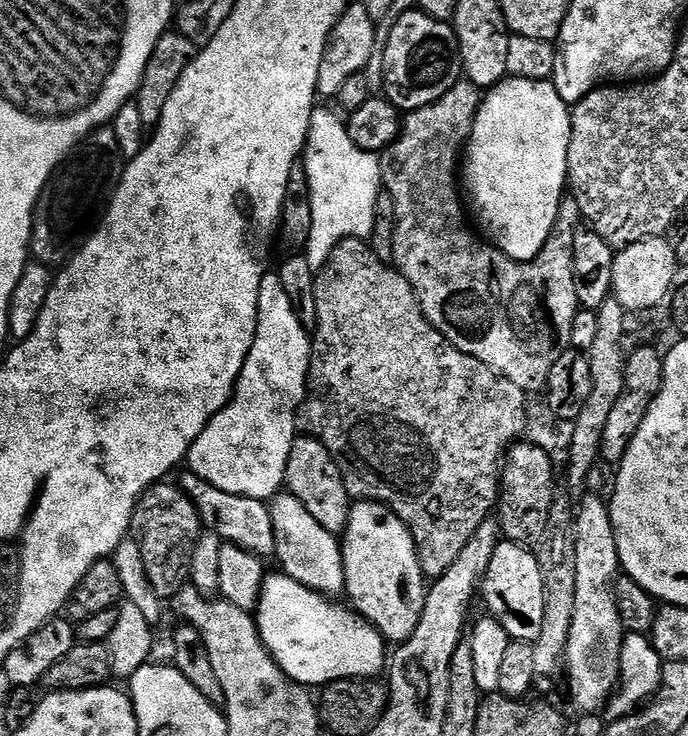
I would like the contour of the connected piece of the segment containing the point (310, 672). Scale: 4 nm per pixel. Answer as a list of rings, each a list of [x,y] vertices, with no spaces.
[[[275,575],[264,577],[254,619],[274,662],[295,684],[327,686],[335,680],[376,678],[385,671],[386,641],[373,624],[351,607],[339,608],[339,603],[294,582],[294,578]]]

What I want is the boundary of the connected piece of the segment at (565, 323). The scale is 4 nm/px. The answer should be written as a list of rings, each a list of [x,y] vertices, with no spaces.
[[[466,78],[460,79],[453,88],[446,90],[446,94],[442,94],[442,98],[438,98],[438,102],[430,102],[430,106],[422,106],[418,110],[407,113],[403,117],[400,125],[398,138],[389,148],[385,148],[380,156],[380,179],[382,181],[382,188],[387,195],[391,196],[396,207],[396,229],[394,230],[394,254],[392,255],[392,260],[394,261],[396,271],[404,275],[406,282],[410,282],[410,286],[420,303],[420,309],[424,311],[425,318],[459,352],[462,354],[470,354],[470,358],[478,358],[478,362],[490,366],[498,375],[504,376],[510,382],[514,382],[514,386],[521,388],[525,394],[532,394],[532,392],[538,391],[539,388],[541,391],[547,385],[548,379],[550,378],[550,370],[554,370],[554,362],[558,362],[558,358],[562,358],[562,354],[572,348],[570,329],[574,327],[574,314],[580,308],[578,294],[574,294],[574,234],[582,227],[580,203],[576,201],[575,195],[565,195],[564,201],[560,204],[560,209],[558,210],[558,218],[554,222],[554,230],[550,234],[546,246],[542,246],[542,250],[532,260],[508,259],[499,248],[493,246],[491,243],[485,242],[475,231],[472,233],[464,225],[464,212],[460,209],[462,192],[458,187],[458,161],[461,159],[470,134],[472,133],[472,127],[480,109],[481,99],[481,89],[474,87]]]

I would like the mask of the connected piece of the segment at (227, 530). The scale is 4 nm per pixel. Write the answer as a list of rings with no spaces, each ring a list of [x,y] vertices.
[[[191,470],[181,471],[180,474],[178,486],[187,494],[190,502],[198,510],[201,525],[207,531],[213,532],[225,544],[233,544],[255,556],[275,557],[274,524],[265,501],[246,498],[238,494],[226,494],[226,490],[218,490],[218,486],[210,486],[210,482],[198,478]]]

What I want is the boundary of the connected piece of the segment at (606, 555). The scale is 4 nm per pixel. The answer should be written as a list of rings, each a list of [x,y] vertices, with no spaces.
[[[585,494],[578,502],[574,519],[578,583],[574,597],[574,622],[570,622],[570,638],[564,659],[566,672],[568,668],[568,692],[572,695],[576,712],[596,714],[607,705],[620,683],[620,655],[626,633],[616,605],[616,578],[622,569],[612,514],[605,497]]]

